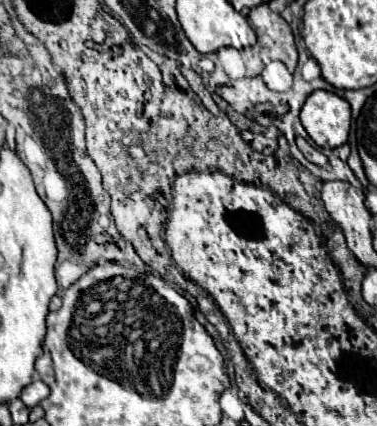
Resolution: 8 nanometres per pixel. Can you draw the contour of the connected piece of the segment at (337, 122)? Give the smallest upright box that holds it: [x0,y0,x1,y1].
[301,91,351,149]

